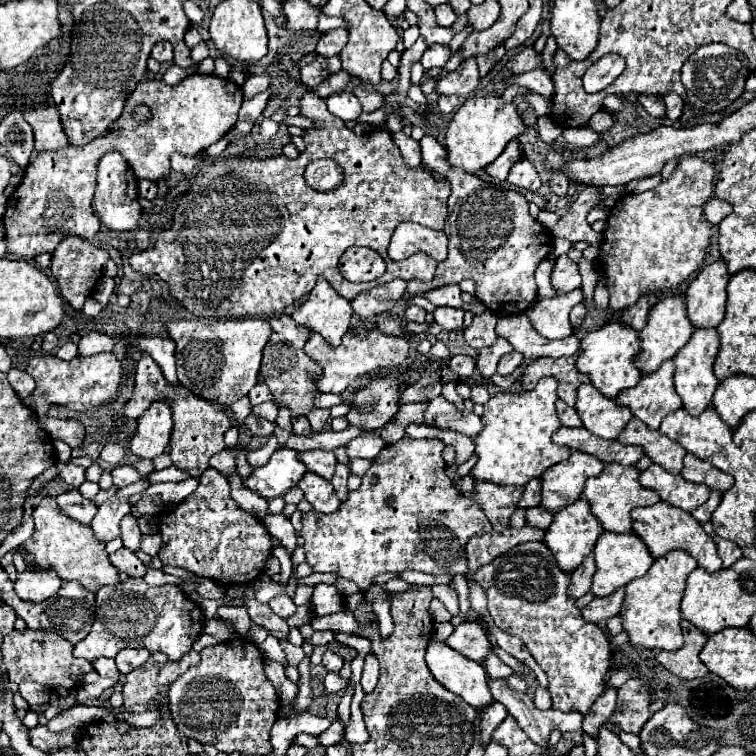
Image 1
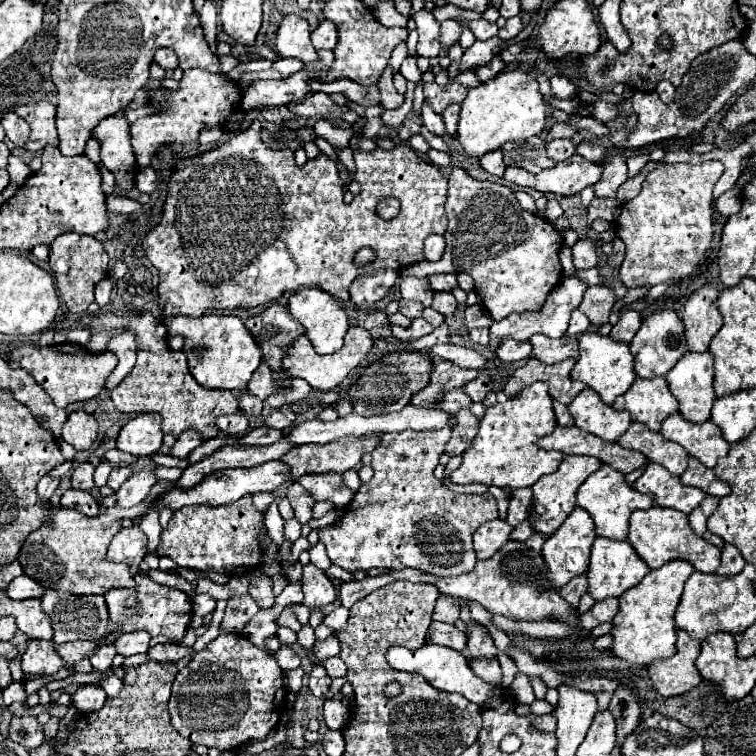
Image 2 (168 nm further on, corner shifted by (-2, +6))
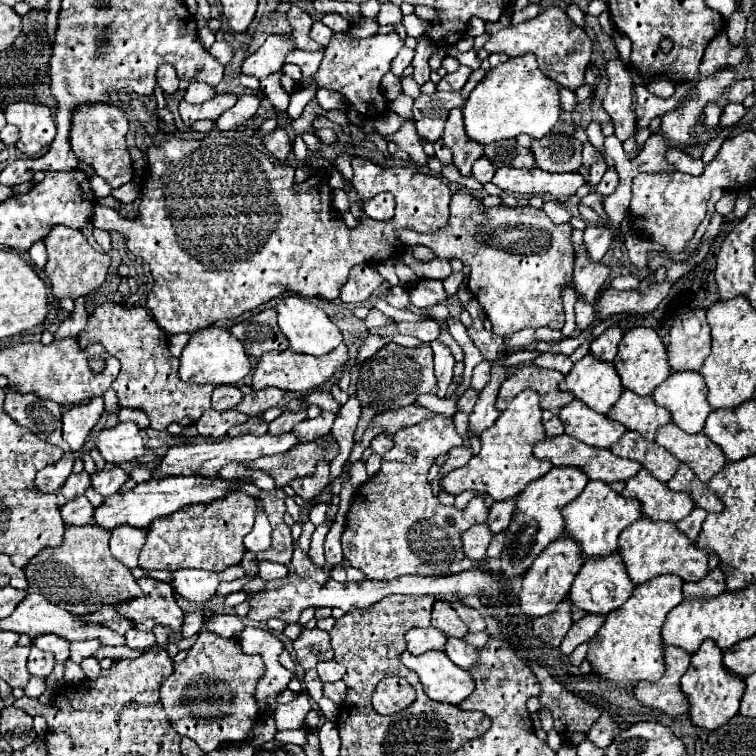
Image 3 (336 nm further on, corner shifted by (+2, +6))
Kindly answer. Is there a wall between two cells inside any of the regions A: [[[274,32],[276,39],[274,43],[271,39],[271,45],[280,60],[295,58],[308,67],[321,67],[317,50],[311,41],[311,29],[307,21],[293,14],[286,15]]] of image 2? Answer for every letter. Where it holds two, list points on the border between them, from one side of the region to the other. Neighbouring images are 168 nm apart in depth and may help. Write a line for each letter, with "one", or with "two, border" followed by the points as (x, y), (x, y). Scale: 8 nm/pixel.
A: one

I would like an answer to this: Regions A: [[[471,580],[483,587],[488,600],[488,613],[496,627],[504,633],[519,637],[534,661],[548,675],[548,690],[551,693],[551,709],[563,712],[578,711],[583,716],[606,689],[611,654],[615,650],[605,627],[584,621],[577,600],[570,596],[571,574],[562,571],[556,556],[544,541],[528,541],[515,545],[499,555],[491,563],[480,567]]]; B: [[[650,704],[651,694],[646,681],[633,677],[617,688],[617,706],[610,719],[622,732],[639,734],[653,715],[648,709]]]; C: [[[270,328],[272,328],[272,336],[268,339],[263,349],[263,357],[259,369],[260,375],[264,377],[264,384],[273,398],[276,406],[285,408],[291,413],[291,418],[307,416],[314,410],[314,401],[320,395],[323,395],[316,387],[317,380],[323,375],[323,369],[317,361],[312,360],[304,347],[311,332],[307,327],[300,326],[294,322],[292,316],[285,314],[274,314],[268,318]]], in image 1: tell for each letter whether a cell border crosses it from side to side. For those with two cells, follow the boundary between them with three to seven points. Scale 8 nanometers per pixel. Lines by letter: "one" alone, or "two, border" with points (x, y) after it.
A: one
B: one
C: one

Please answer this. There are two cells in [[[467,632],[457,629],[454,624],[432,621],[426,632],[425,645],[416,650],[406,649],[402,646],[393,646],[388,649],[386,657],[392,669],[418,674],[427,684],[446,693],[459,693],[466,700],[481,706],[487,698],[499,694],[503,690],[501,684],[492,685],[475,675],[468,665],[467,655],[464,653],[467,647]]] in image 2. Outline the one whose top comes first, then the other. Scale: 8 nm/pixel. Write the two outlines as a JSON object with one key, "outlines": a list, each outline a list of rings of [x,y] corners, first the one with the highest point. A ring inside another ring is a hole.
{"outlines":[[[[433,620],[426,632],[425,644],[443,645],[464,652],[467,647],[466,634],[467,632],[460,631],[454,624]]],[[[425,644],[416,650],[406,649],[402,646],[393,646],[388,649],[387,661],[392,669],[418,674],[427,684],[446,693],[459,693],[466,700],[481,706],[487,698],[499,694],[503,690],[501,684],[492,685],[475,675],[468,665],[467,655],[464,652],[455,651],[443,645]]]]}

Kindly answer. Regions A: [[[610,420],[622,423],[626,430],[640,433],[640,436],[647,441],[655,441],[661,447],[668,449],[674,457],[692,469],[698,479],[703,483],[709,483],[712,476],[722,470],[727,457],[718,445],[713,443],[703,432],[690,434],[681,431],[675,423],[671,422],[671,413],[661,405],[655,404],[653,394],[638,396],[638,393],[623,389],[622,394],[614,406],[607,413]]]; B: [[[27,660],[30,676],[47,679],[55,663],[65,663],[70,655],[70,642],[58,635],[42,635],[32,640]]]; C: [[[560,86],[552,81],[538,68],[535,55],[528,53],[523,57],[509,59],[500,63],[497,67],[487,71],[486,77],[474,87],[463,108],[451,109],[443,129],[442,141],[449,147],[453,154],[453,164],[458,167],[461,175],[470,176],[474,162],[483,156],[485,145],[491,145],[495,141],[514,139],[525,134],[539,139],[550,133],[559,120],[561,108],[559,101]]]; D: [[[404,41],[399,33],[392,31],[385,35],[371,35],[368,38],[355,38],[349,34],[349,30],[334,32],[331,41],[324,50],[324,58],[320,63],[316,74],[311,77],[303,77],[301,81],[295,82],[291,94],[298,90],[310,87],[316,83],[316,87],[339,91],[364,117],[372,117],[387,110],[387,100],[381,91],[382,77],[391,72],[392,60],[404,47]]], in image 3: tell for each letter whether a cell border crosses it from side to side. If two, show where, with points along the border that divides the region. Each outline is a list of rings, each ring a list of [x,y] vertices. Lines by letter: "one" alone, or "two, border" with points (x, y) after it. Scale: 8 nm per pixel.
A: two, border (670, 422), (663, 424), (656, 431), (655, 440)
B: two, border (32, 644), (51, 652), (57, 661)
C: two, border (462, 109), (465, 135), (483, 146)
D: one

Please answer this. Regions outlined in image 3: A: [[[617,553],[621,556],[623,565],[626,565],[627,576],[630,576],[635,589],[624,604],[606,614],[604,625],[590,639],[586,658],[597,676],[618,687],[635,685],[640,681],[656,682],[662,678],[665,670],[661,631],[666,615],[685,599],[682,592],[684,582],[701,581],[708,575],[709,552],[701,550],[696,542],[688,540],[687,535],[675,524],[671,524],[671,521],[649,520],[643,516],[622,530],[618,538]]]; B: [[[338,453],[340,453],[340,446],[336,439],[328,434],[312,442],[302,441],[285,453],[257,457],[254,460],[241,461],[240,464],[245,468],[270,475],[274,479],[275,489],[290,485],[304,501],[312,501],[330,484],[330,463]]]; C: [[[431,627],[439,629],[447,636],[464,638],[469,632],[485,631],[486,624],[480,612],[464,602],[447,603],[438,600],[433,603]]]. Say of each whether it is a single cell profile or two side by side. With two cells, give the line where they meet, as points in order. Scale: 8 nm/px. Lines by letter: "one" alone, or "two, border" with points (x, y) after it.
A: two, border (684, 581), (677, 575), (667, 572), (656, 575), (644, 583), (635, 586)
B: two, border (330, 462), (322, 458), (311, 474), (296, 477), (288, 484)
C: two, border (451, 603), (459, 618), (468, 632)

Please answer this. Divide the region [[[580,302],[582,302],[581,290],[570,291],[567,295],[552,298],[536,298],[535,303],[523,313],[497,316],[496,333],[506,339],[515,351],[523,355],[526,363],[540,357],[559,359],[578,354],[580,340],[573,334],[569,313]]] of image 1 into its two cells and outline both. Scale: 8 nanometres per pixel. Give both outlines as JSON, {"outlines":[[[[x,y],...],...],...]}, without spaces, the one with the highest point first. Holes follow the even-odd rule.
{"outlines":[[[[581,290],[552,298],[536,298],[535,303],[523,311],[523,315],[528,317],[532,327],[544,338],[565,339],[574,333],[569,322],[569,313],[580,302]]],[[[523,313],[497,316],[495,330],[499,337],[506,339],[515,351],[524,356],[526,363],[540,357],[559,359],[579,352],[580,340],[574,334],[560,340],[544,338]]]]}

